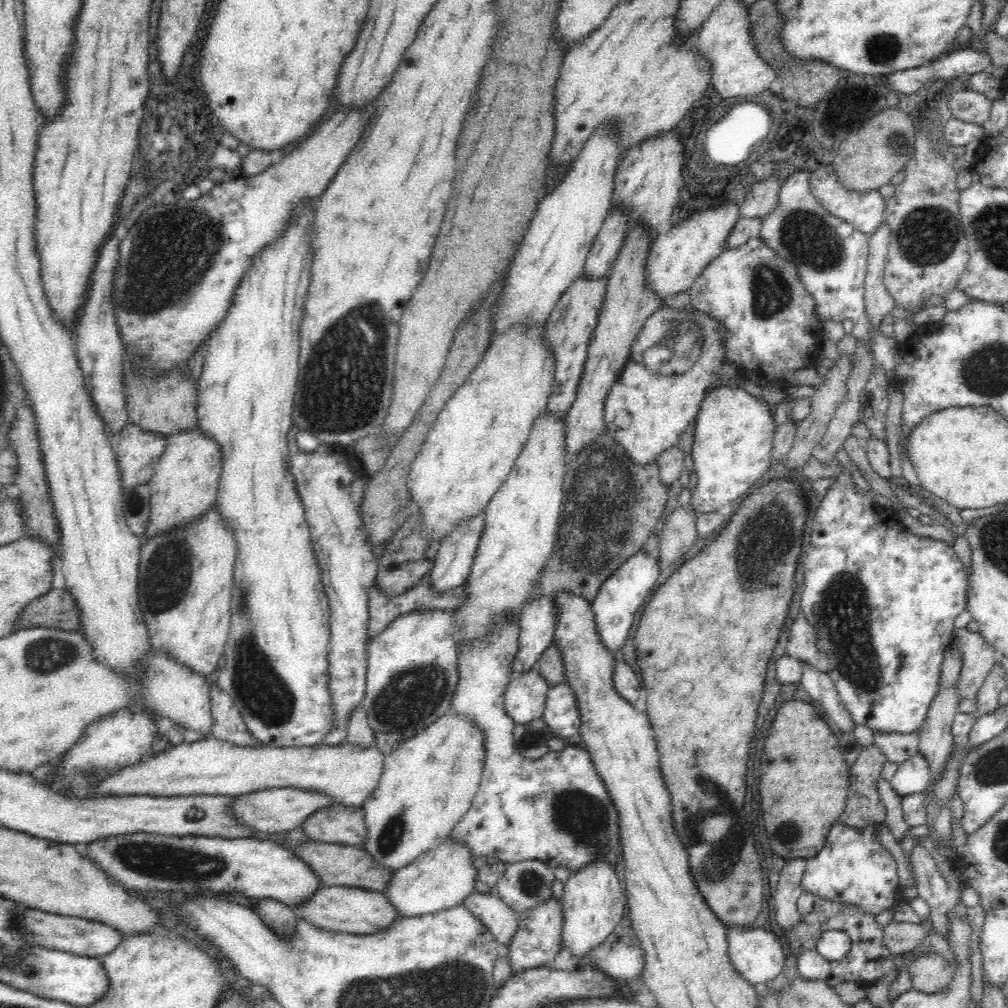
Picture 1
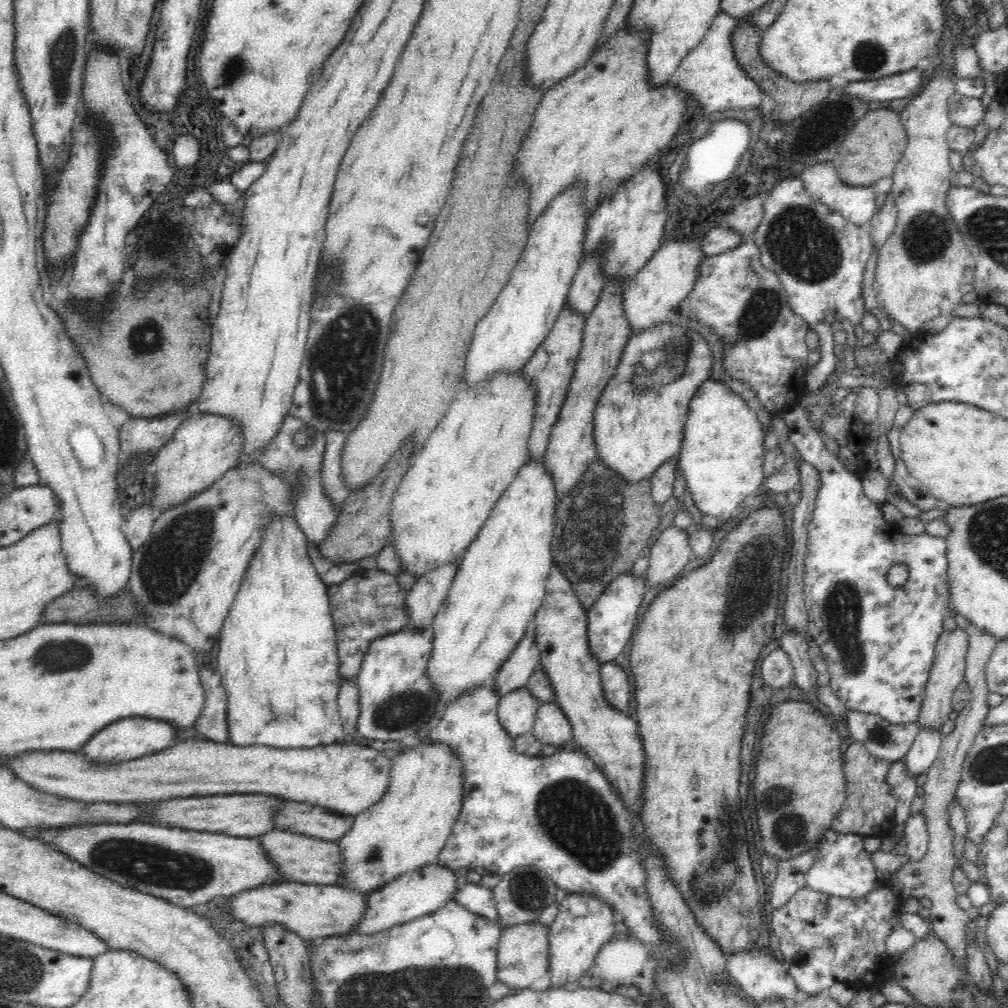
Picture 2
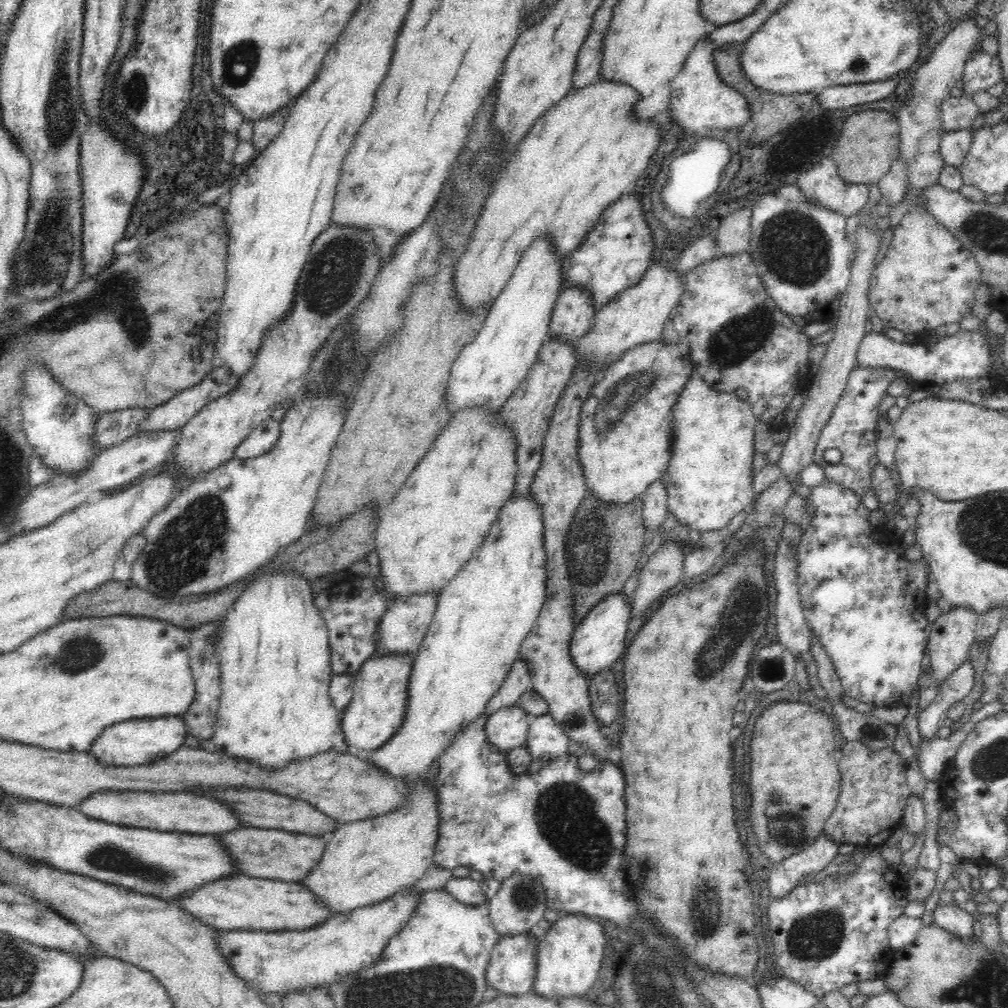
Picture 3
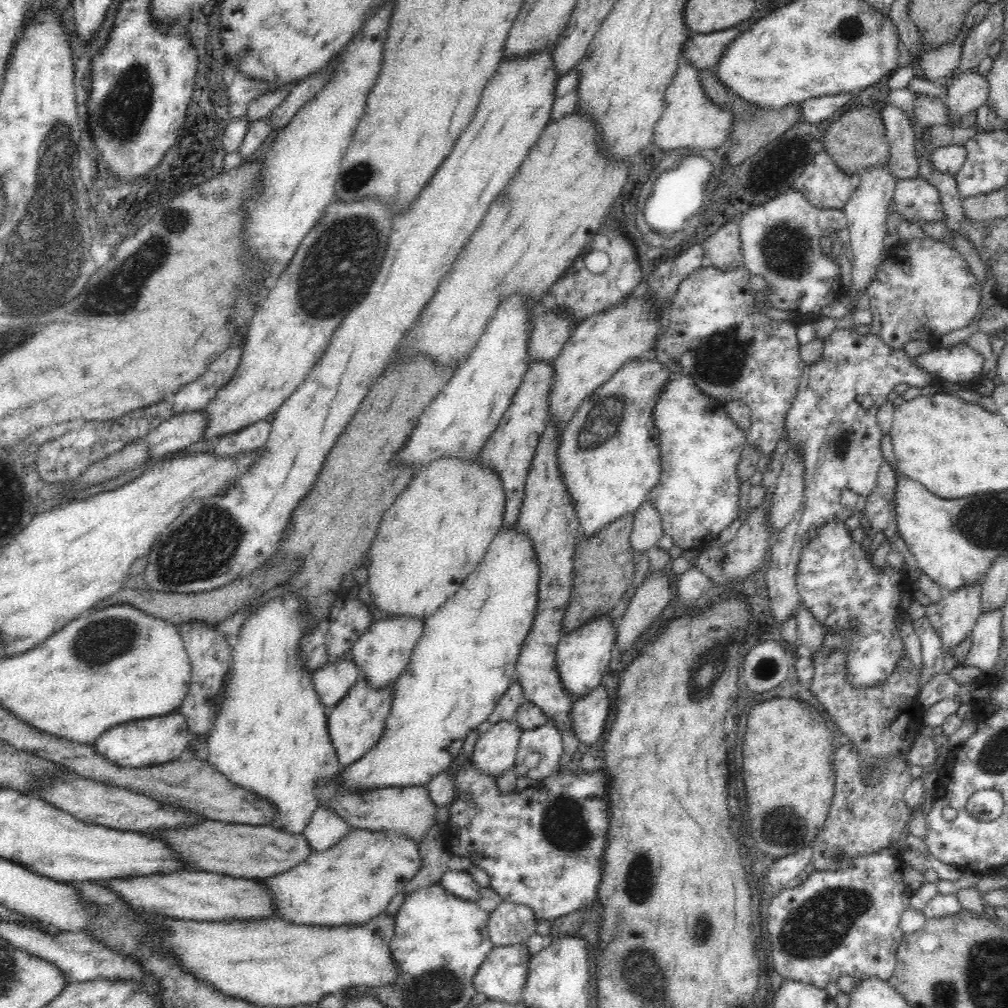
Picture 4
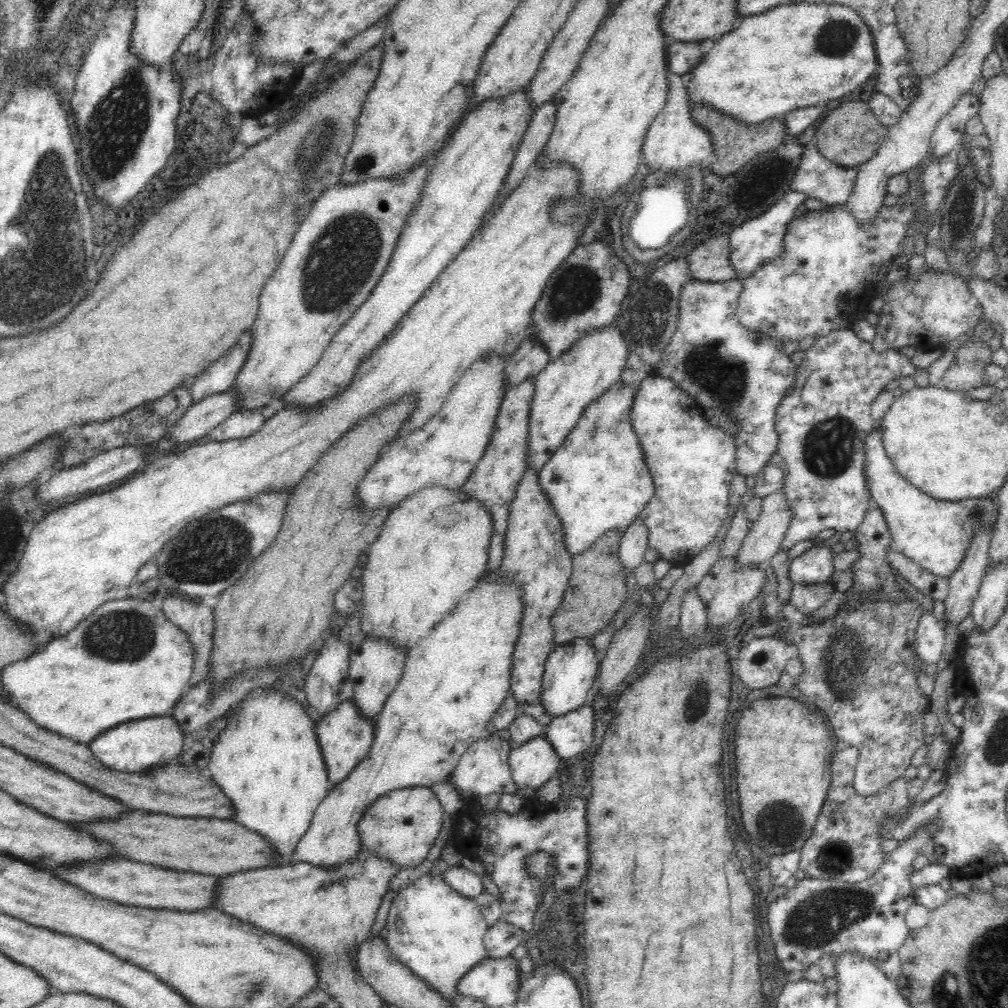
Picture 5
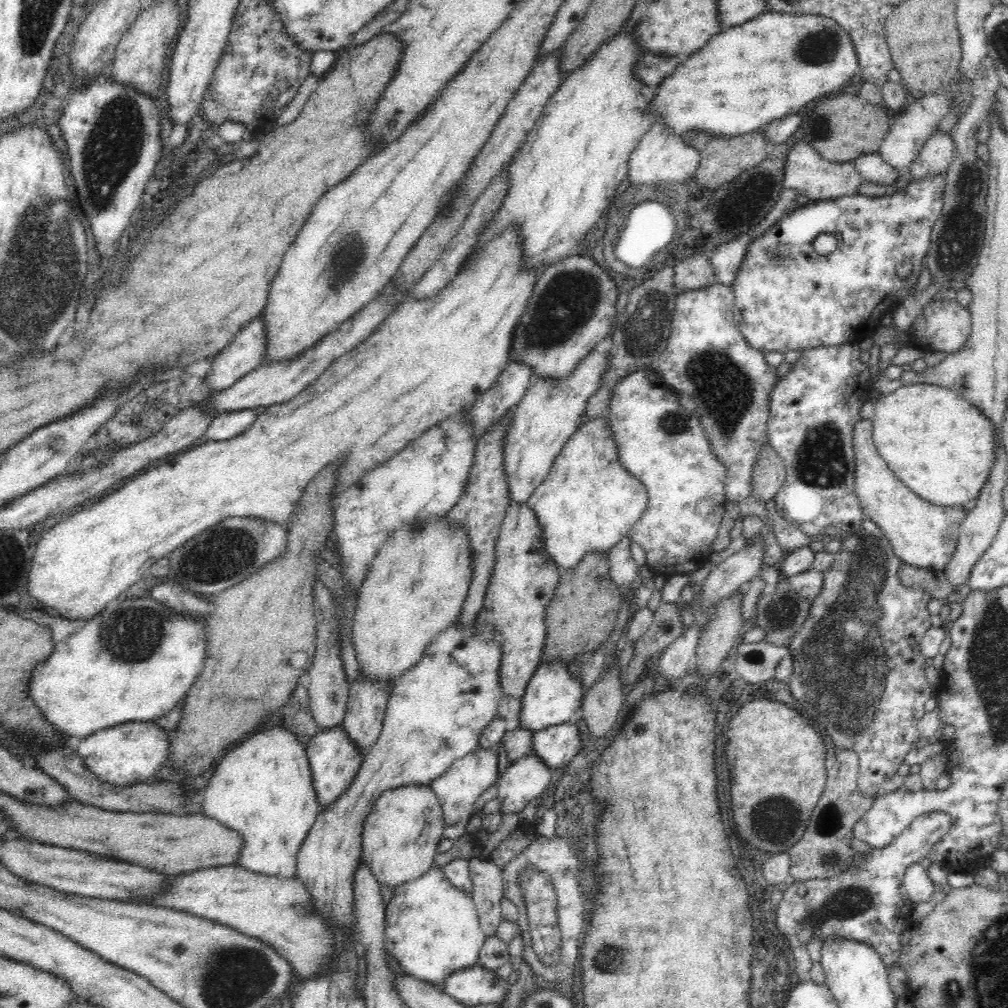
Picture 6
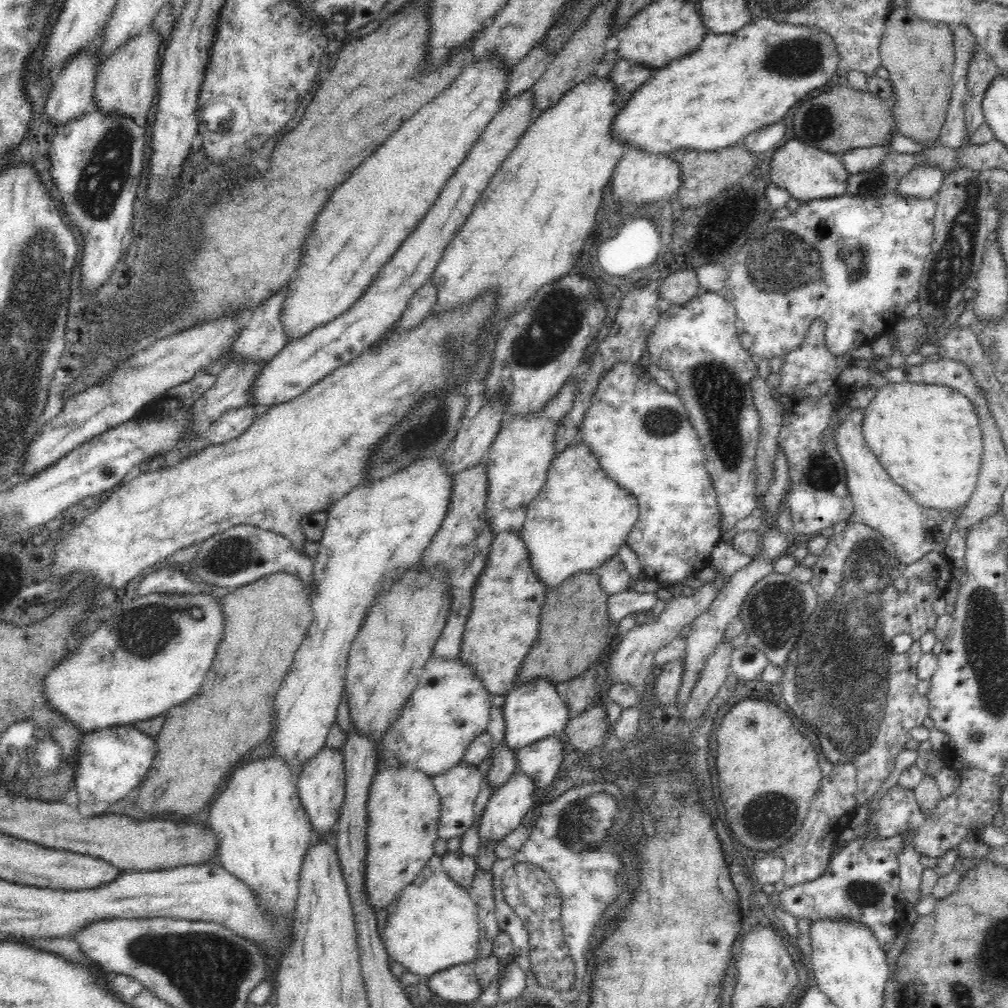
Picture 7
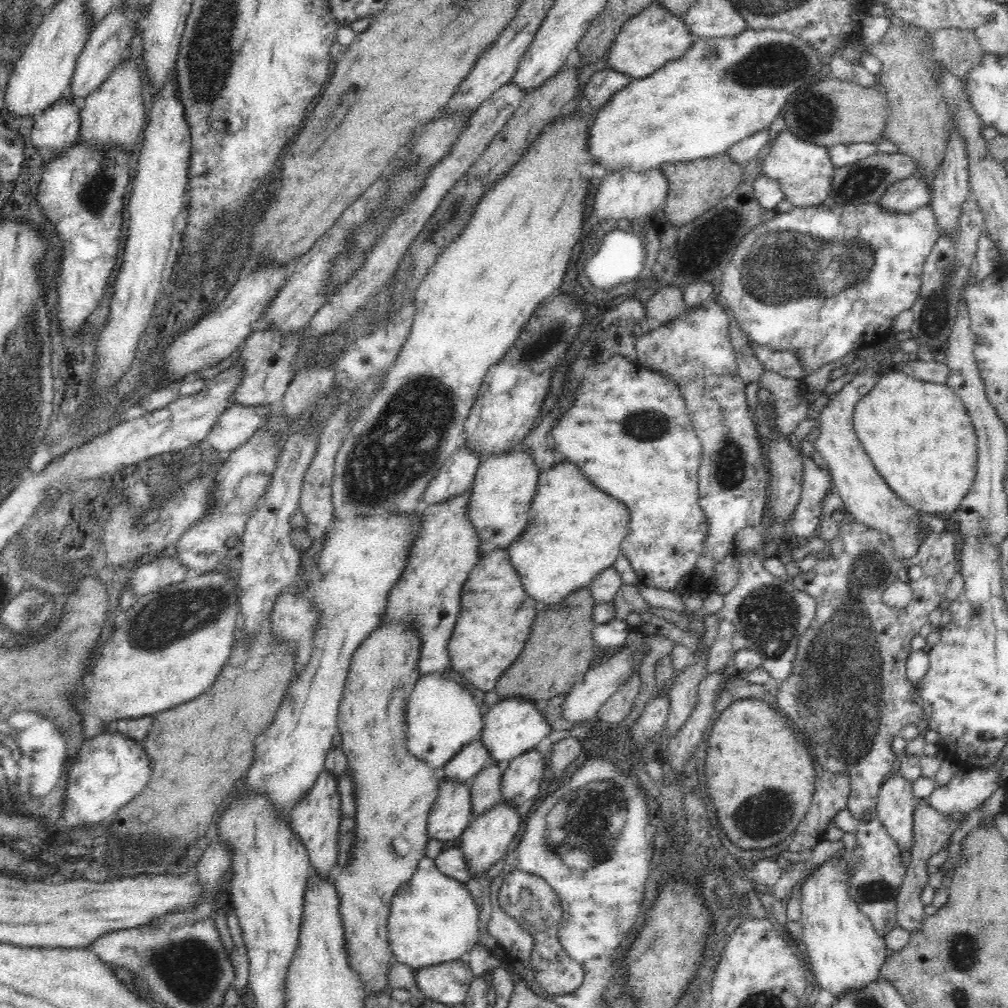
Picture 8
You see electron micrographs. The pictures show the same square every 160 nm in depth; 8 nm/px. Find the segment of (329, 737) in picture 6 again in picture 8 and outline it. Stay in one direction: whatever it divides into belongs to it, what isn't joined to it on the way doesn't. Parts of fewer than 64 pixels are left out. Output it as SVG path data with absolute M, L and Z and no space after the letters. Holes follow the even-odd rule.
M322 771L312 788L288 812L290 829L302 841L308 853L314 874L332 878L339 866L338 831L341 821L341 800L336 777L330 771Z

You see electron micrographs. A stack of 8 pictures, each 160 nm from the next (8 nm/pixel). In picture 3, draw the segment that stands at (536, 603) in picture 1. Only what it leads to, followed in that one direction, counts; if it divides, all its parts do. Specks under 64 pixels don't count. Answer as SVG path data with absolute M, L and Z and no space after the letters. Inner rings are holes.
M519 658L512 663L504 684L488 701L485 714L490 716L502 707L516 705L522 694L530 688L530 671L526 668L526 663L522 661L522 658Z

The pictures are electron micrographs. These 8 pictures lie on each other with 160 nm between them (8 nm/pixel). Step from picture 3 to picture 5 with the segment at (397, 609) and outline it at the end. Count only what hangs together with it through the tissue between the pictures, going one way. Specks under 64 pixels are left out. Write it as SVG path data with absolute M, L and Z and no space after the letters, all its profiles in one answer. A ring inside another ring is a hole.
M368 637L355 639L350 643L349 649L349 679L353 688L352 703L356 705L362 719L375 724L375 718L399 683L407 654L404 653L402 647L392 645L386 639L368 639Z

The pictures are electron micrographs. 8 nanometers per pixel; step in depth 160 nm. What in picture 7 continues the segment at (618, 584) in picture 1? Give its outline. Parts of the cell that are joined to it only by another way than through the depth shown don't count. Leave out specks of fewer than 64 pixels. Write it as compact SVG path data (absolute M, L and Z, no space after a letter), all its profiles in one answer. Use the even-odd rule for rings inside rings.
M535 678L514 686L501 707L504 720L504 740L508 749L525 748L554 734L560 735L568 721L568 707L556 693L556 687L546 678Z

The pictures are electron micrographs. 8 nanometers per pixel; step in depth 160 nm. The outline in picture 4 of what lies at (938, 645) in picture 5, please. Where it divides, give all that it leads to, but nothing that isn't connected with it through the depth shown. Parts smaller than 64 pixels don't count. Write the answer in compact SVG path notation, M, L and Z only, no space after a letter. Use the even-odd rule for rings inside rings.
M926 615L912 621L913 629L921 644L922 667L919 670L919 681L924 686L934 674L944 668L944 652L942 639L933 629Z

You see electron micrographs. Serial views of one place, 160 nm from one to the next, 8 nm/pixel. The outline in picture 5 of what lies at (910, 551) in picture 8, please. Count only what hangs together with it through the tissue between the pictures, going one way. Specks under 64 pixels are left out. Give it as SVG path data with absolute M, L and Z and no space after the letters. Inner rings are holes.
M878 427L873 428L870 434L864 438L864 477L867 482L867 488L871 497L872 505L880 508L891 535L891 550L904 554L912 562L918 564L938 576L948 577L952 570L960 564L964 558L968 546L970 546L973 535L982 527L992 525L995 528L999 513L997 510L996 492L984 498L968 498L958 502L946 502L944 500L935 500L923 494L916 486L913 486L908 480L905 480L888 459L884 447L882 447L882 433Z

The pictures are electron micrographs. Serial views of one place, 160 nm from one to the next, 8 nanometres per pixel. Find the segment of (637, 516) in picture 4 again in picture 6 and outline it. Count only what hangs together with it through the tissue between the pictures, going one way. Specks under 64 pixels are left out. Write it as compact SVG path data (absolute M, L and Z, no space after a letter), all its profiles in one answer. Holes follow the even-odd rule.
M628 536L606 552L610 582L614 583L622 593L630 591L631 582L634 582L634 579L640 576L639 568L630 553L631 542Z

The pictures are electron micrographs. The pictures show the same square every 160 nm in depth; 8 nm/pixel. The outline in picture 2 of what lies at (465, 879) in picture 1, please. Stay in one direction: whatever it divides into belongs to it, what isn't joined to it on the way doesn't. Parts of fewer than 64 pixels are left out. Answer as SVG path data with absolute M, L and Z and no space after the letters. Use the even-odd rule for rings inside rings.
M436 862L400 875L377 891L371 892L366 898L366 908L364 908L362 918L346 934L337 936L380 934L393 926L410 922L430 912L436 912L440 906L446 904L446 900L454 896L456 884L459 881L461 881L460 878L454 875L452 869L442 867Z

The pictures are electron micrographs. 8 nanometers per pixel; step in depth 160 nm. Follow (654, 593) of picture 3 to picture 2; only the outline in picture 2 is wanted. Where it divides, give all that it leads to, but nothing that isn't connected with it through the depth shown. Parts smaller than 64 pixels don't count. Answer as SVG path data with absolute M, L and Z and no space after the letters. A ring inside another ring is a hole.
M666 528L649 547L646 586L663 588L672 583L690 562L691 554L689 531Z

